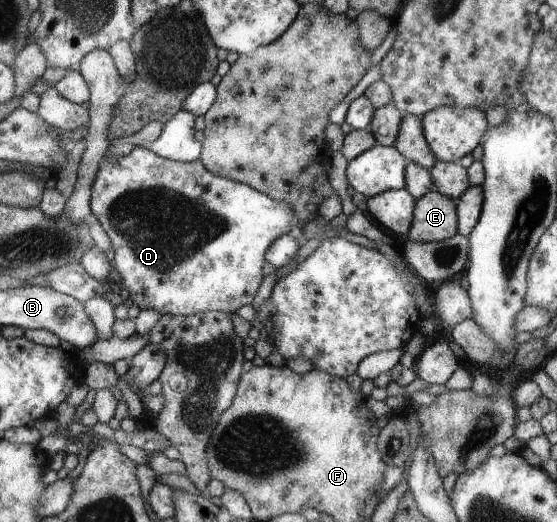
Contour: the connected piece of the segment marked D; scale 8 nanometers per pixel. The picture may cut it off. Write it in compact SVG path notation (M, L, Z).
M135 146L129 154L118 157L118 160L114 160L112 155L109 157L107 155L102 156L101 166L98 166L98 174L93 181L94 184L90 188L92 218L97 219L110 237L112 250L115 254L112 260L114 268L121 276L122 286L128 289L129 296L135 300L140 310L142 308L156 308L164 315L195 315L208 311L224 312L229 315L237 313L245 304L252 304L254 296L258 294L258 288L260 288L262 278L265 275L262 274L264 254L267 254L267 250L284 234L296 234L291 228L294 215L286 204L268 198L267 194L257 191L255 187L212 174L200 160L196 162L173 161L172 159L164 159L148 148Z

